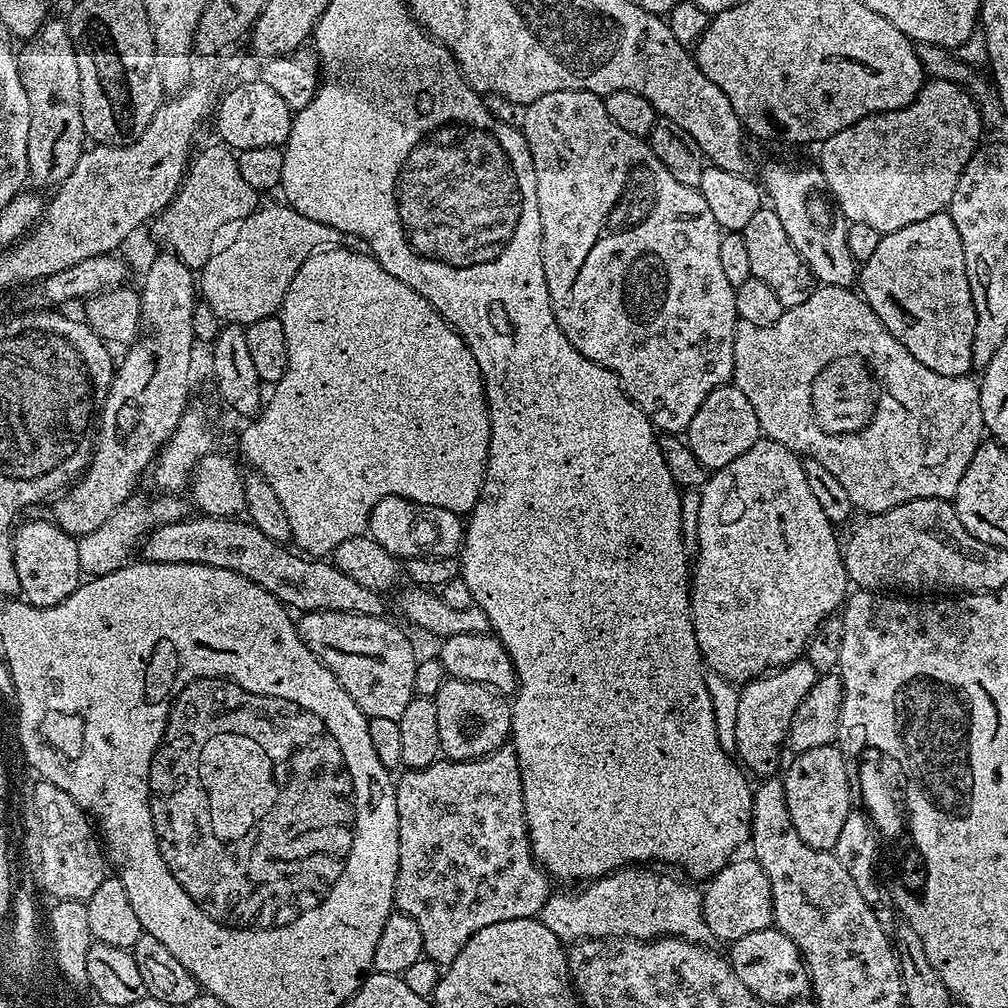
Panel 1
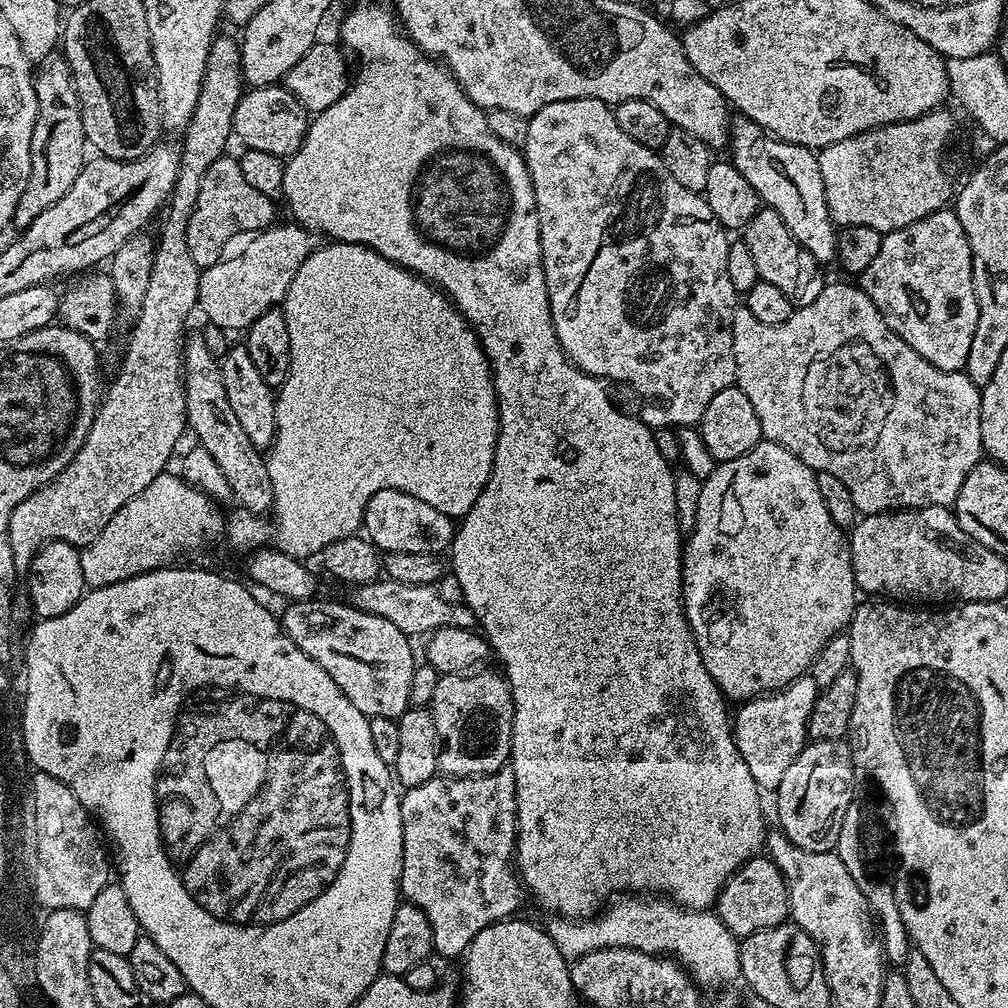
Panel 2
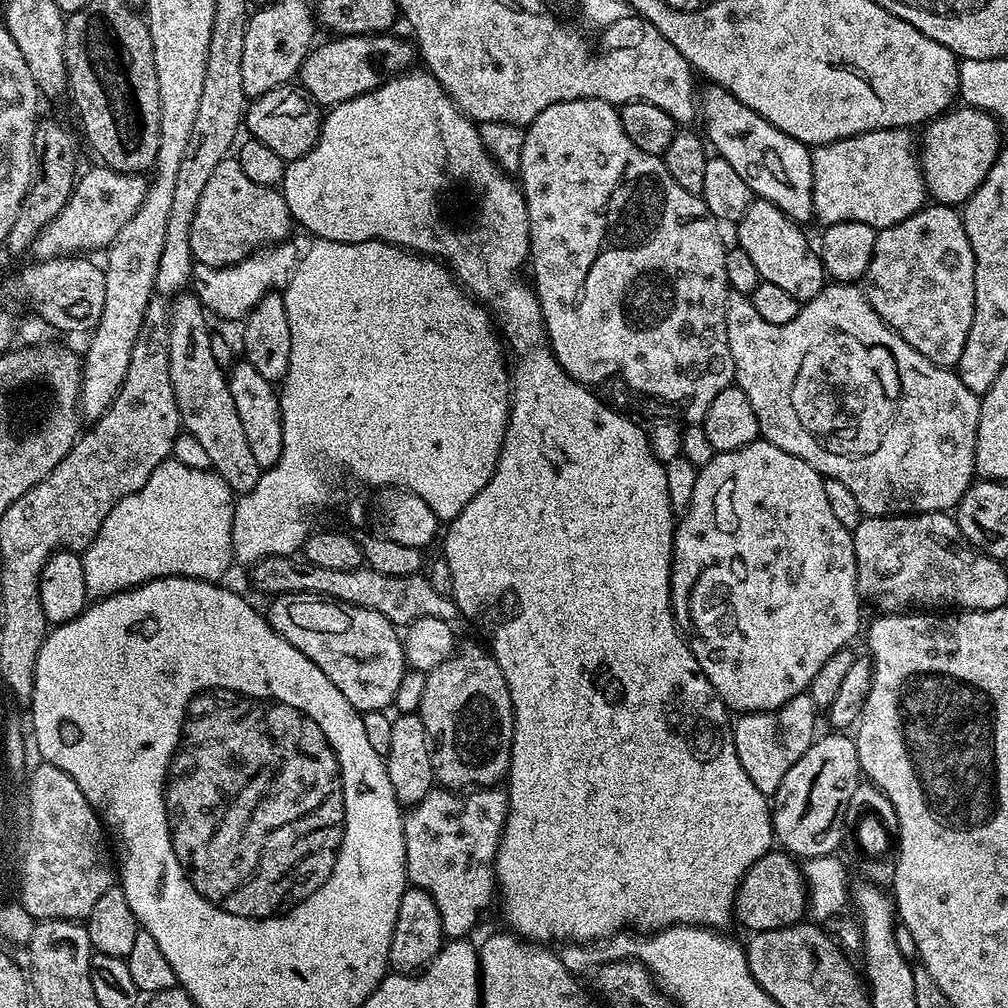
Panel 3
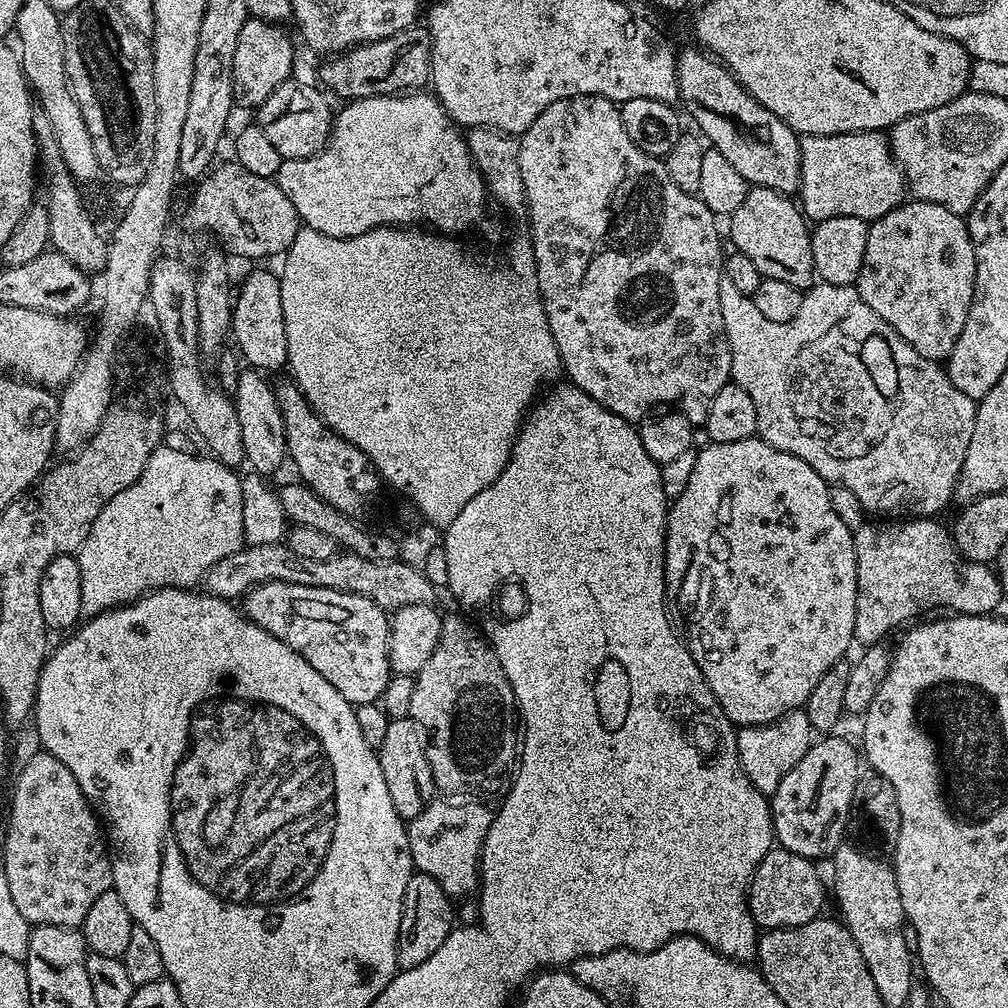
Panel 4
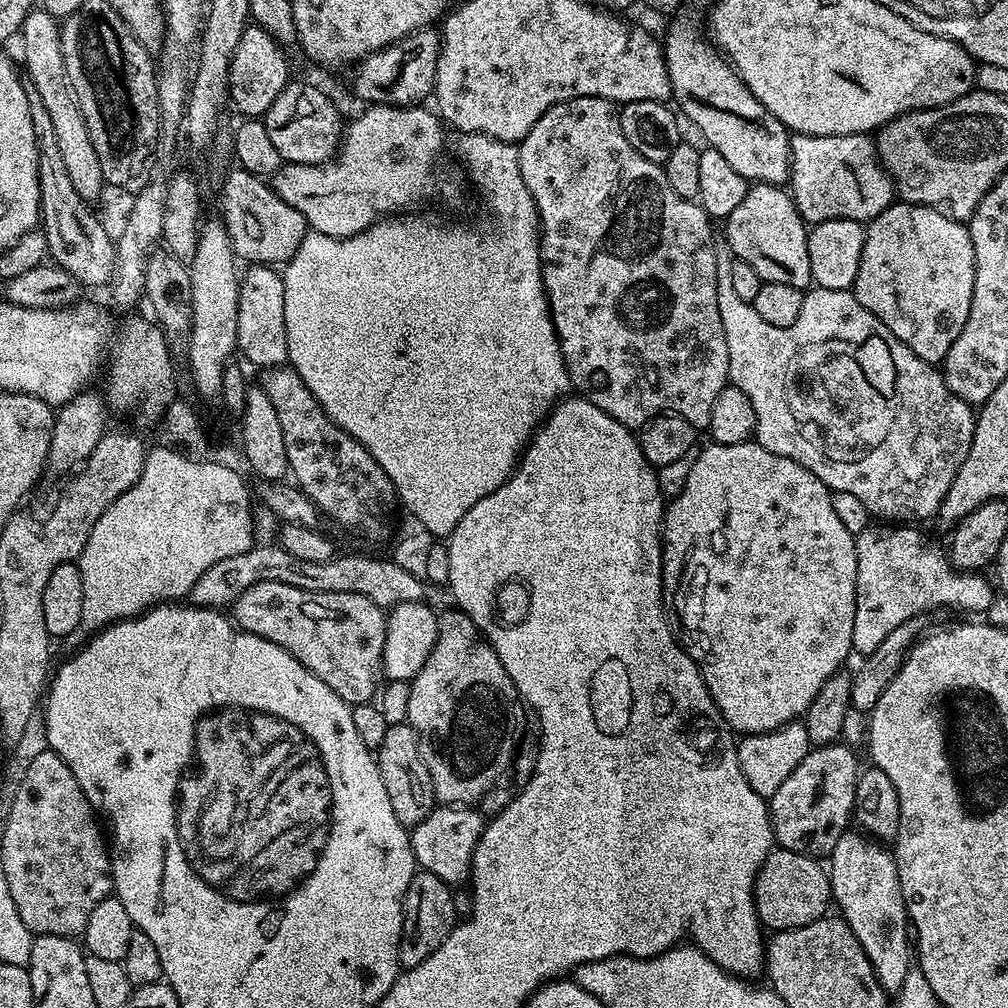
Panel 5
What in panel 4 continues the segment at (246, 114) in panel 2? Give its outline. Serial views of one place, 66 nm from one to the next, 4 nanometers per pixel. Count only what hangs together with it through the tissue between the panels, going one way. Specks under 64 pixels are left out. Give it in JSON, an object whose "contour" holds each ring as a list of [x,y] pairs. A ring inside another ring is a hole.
{"contour":[[[296,79],[282,82],[282,86],[278,86],[278,90],[274,90],[274,94],[270,94],[258,109],[260,128],[266,130],[266,138],[270,138],[270,143],[285,160],[305,160],[323,152],[334,127],[334,108],[332,112],[329,97],[315,83],[303,84]]]}

